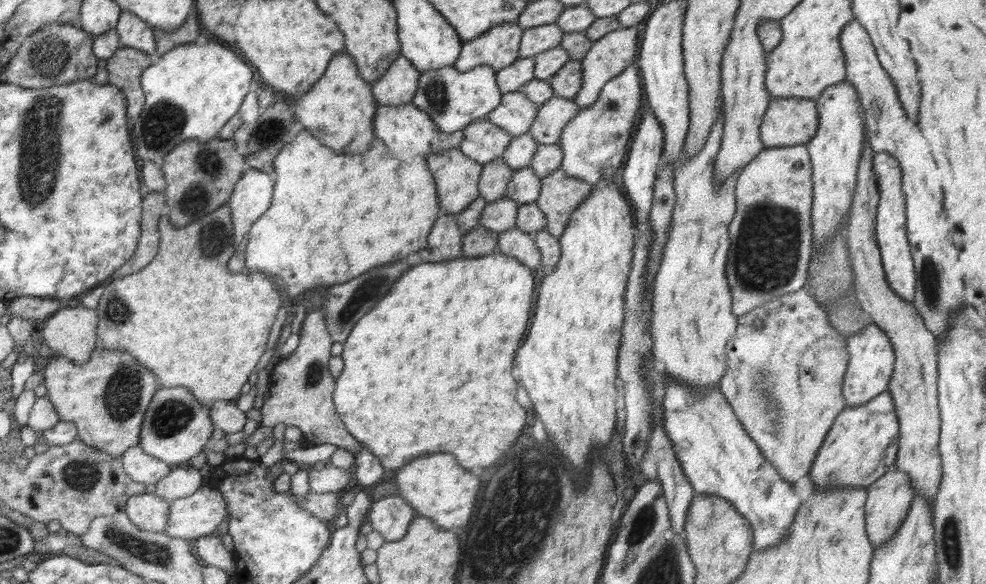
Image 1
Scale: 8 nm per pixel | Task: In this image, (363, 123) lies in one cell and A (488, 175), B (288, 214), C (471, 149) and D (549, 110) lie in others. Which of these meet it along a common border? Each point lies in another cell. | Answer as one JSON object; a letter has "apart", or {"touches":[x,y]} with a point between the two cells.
{"A":"apart","B":{"touches":[333,148]},"C":"apart","D":"apart"}

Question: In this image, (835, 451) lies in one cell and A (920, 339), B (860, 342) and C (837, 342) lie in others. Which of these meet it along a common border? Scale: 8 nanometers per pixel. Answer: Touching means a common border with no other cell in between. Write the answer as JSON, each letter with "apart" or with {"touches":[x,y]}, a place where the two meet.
{"A":{"touches":[898,425]},"B":{"touches":[867,401]},"C":{"touches":[824,438]}}

